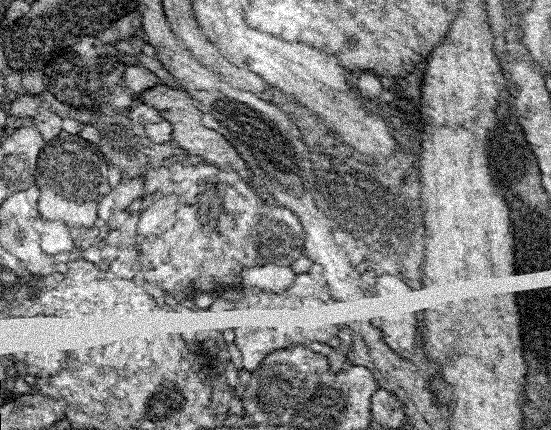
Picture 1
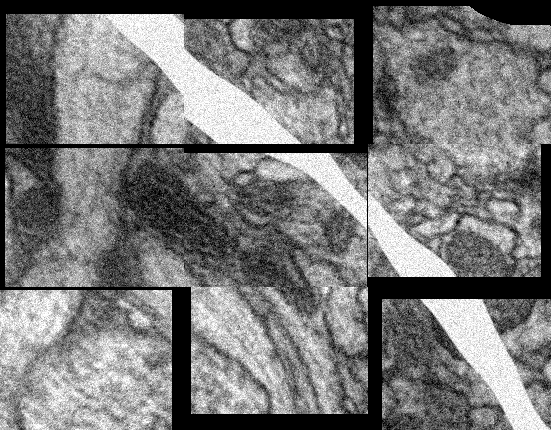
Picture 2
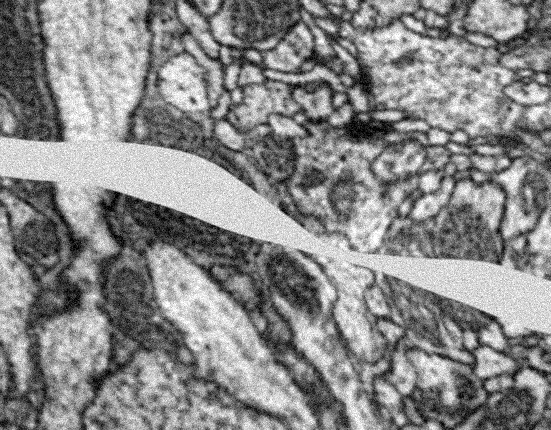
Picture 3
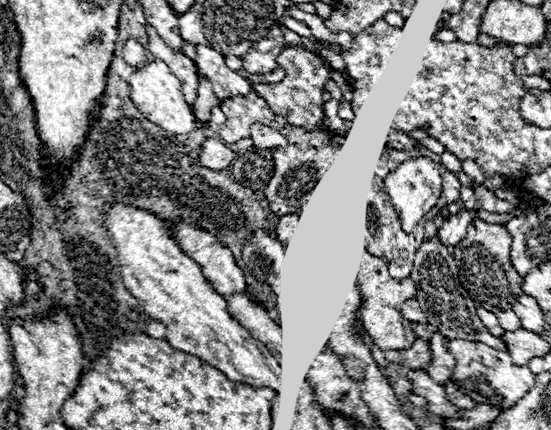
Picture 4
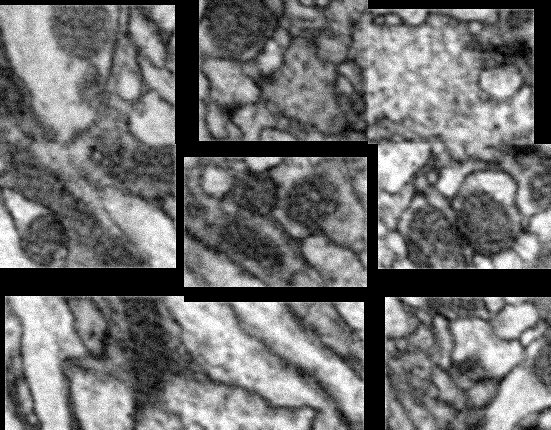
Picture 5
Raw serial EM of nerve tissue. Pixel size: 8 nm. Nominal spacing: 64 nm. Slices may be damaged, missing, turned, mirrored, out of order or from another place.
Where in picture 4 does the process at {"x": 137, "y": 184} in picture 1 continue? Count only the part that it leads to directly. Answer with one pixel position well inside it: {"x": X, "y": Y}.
{"x": 456, "y": 227}

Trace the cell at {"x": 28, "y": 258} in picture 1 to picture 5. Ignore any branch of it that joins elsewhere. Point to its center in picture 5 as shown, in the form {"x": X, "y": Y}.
{"x": 537, "y": 187}

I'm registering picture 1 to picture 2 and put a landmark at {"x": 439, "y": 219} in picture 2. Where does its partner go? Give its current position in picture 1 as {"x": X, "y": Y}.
{"x": 114, "y": 213}

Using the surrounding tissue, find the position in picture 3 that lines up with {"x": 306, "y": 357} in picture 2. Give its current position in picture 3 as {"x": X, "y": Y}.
{"x": 325, "y": 373}

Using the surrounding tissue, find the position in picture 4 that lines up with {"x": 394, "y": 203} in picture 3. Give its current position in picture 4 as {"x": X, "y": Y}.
{"x": 419, "y": 230}

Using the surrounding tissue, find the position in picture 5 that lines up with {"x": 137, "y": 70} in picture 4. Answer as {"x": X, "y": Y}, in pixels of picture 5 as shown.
{"x": 133, "y": 103}

